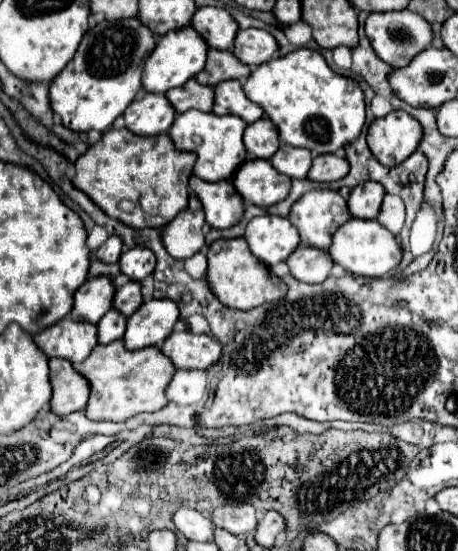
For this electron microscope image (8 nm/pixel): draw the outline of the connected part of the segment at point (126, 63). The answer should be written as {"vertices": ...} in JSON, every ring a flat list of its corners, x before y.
{"vertices":[[138,17,120,19,120,21,100,21,92,27,82,39,72,61,62,69,62,73,50,85,50,103,54,113,60,113,62,123,74,131,106,131,114,123,116,117,124,113,124,109,134,101,138,91,142,89,142,71,148,55,156,47,154,33,138,21]]}

